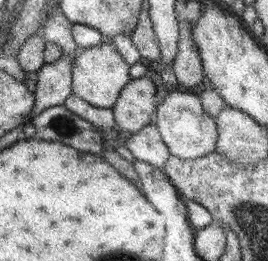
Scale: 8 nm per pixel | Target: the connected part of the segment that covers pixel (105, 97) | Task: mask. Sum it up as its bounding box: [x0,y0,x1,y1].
[72,39,131,109]

